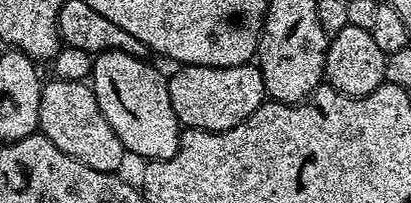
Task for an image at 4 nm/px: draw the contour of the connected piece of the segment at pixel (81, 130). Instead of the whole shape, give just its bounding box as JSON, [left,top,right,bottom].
[38,81,123,174]

